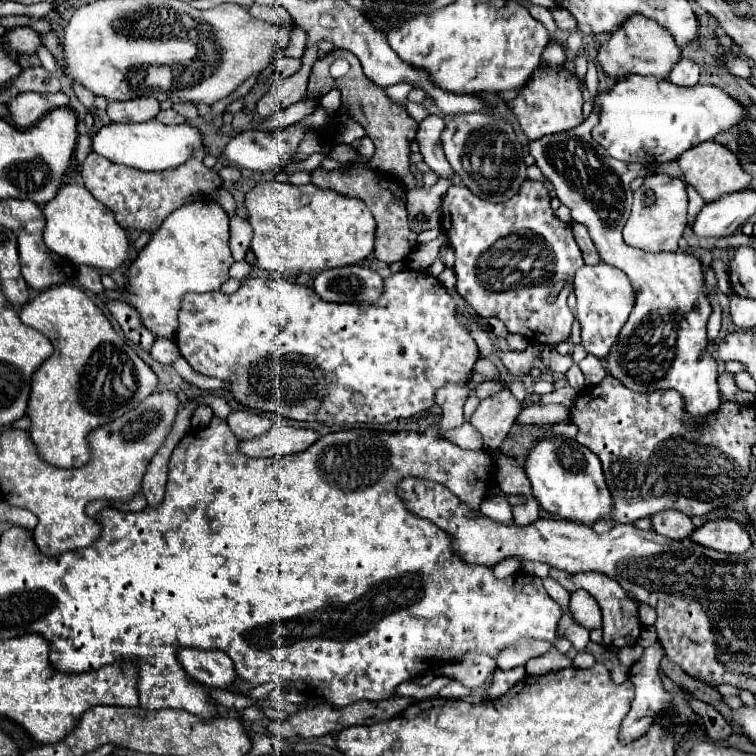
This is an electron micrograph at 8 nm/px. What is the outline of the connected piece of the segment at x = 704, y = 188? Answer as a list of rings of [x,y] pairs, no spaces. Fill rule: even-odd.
[[[709,140],[703,142],[701,146],[695,146],[693,150],[687,150],[685,154],[681,154],[681,158],[677,158],[685,180],[701,194],[701,198],[705,202],[711,202],[715,198],[721,198],[721,194],[731,194],[731,192],[739,192],[749,188],[751,184],[751,176],[745,174],[745,170],[741,170],[741,164],[737,162],[737,156],[727,150],[725,146]]]

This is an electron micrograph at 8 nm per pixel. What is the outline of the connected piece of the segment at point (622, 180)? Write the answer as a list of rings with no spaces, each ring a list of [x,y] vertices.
[[[595,110],[591,116],[581,122],[577,128],[551,134],[545,138],[539,138],[529,144],[529,154],[535,158],[539,170],[551,180],[555,186],[557,198],[571,210],[571,220],[577,224],[587,226],[589,236],[601,256],[603,262],[621,268],[621,272],[627,274],[633,294],[635,294],[635,306],[621,328],[621,334],[617,336],[617,342],[613,344],[613,350],[607,354],[607,372],[609,376],[617,378],[623,386],[627,386],[633,392],[655,392],[655,390],[667,390],[673,388],[683,398],[683,424],[687,428],[695,428],[709,422],[709,416],[715,414],[721,406],[721,392],[717,388],[717,362],[707,352],[707,320],[711,314],[711,304],[707,296],[703,294],[703,268],[701,262],[685,252],[661,252],[661,254],[649,254],[645,250],[637,250],[625,244],[623,240],[623,226],[629,218],[629,206],[633,202],[633,192],[629,188],[629,182],[637,176],[653,174],[655,168],[647,168],[641,164],[625,164],[607,154],[603,146],[597,146],[597,142],[591,138],[591,128],[597,122]]]

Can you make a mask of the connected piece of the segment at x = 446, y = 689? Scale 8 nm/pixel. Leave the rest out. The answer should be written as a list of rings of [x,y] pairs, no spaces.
[[[449,682],[447,686],[443,686],[439,690],[439,696],[447,698],[447,700],[461,700],[461,698],[465,698],[469,694],[471,694],[471,690],[465,688],[461,682]]]

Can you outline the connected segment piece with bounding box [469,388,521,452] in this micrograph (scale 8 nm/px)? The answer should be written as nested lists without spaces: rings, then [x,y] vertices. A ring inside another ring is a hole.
[[[507,388],[479,402],[469,422],[483,436],[483,448],[487,452],[499,450],[501,442],[505,440],[519,412],[521,412],[521,404],[515,400],[515,396]]]

